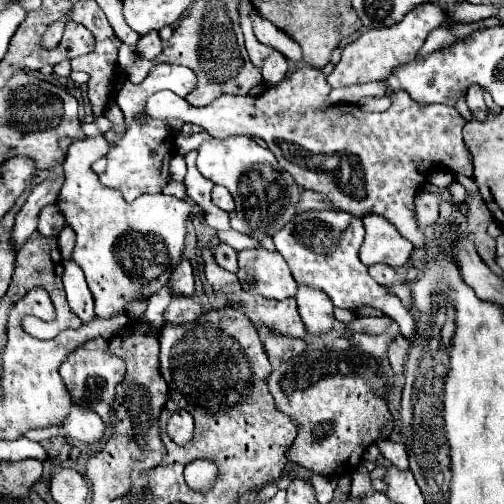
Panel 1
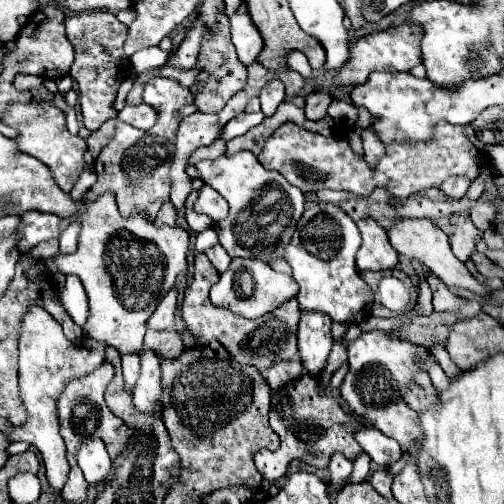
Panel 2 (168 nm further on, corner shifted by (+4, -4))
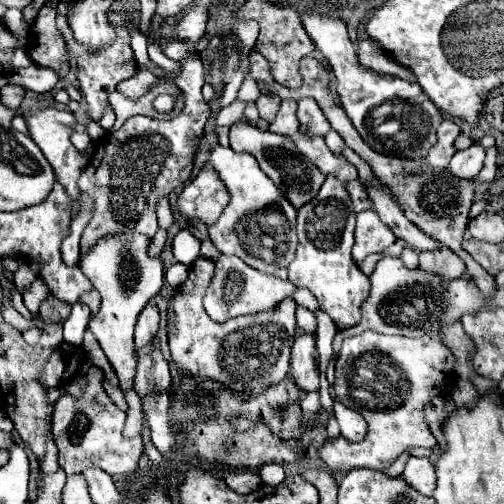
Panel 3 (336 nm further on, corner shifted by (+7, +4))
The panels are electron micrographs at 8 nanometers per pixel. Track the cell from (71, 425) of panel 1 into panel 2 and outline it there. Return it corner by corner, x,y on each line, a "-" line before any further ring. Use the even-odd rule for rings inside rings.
92,440
84,448
80,448
78,466
84,472
84,478
90,486
98,486
106,482
112,472
112,460
104,444
100,444
100,440

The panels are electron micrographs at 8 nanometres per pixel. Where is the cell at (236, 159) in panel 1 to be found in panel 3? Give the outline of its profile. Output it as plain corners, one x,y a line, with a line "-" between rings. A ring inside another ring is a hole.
215,146
209,154
207,164
217,172
221,182
231,194
229,206
223,210
219,220
209,226
209,238
217,244
221,254
235,254
245,264
257,268
265,274
277,274
279,268
287,268
295,256
297,234
295,234
295,216
297,210
285,194
261,172
257,160
249,152
233,152
231,148
-
275,210
281,210
283,218

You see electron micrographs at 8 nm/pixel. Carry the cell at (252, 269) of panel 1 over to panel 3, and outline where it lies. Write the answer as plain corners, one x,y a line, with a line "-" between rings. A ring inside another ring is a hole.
219,256
215,260
215,276
213,276
211,284
207,286
207,294
205,294
203,304
205,304
207,314
215,322
225,322
227,318
269,310
269,308
277,306
285,296
291,296
293,290
295,290
293,282
281,280
273,274
261,274
255,268
249,268
237,256

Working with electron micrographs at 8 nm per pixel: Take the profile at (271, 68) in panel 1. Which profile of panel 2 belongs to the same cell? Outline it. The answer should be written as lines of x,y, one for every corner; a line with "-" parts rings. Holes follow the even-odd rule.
280,80
268,82
268,84
264,86
262,94
260,94
262,114
264,114
264,116
272,116
282,100
284,100
284,84
282,84

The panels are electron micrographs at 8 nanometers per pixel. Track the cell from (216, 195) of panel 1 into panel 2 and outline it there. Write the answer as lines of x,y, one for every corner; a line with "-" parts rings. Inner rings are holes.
202,186
200,196
194,204
194,212
210,216
214,222
220,222
228,216
228,202
210,186

